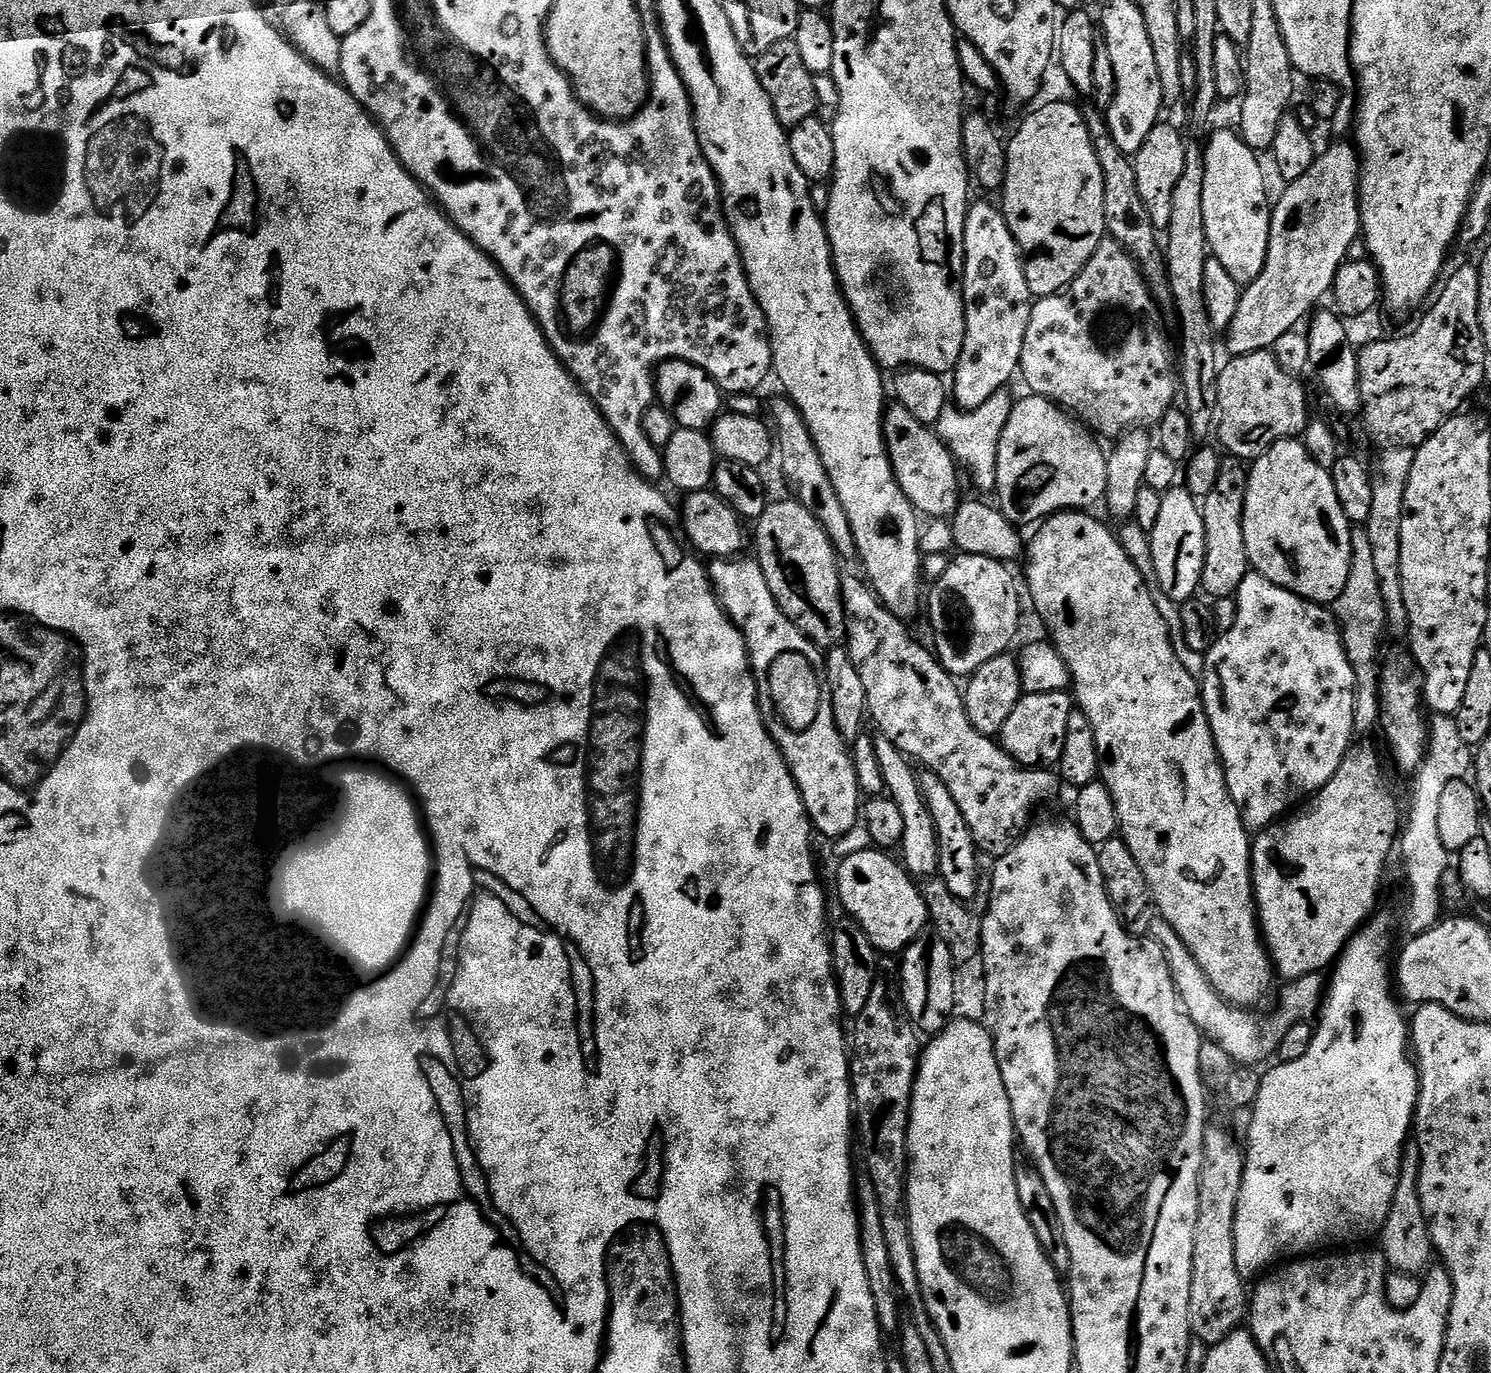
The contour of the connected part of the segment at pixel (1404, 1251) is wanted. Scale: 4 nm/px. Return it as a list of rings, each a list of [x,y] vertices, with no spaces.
[[[1415,1142],[1404,1145],[1404,1157],[1400,1163],[1398,1190],[1394,1190],[1394,1202],[1390,1206],[1390,1214],[1379,1233],[1378,1241],[1384,1247],[1384,1256],[1388,1259],[1388,1268],[1397,1272],[1423,1273],[1433,1259],[1432,1239],[1426,1226],[1426,1218],[1422,1214],[1422,1202],[1418,1182],[1420,1181],[1420,1151]]]

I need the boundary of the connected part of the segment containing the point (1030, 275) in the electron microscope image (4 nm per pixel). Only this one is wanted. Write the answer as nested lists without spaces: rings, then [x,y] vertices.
[[[1044,104],[1020,124],[1006,144],[1008,169],[1002,211],[1026,257],[1026,282],[1033,297],[1063,292],[1106,239],[1102,166],[1094,154],[1084,113],[1072,104]]]

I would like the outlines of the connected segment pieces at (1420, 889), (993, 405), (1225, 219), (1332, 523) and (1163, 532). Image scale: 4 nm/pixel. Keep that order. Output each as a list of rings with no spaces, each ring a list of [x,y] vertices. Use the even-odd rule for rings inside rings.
[[[1436,718],[1428,725],[1428,742],[1424,761],[1414,773],[1412,805],[1406,808],[1406,823],[1398,840],[1398,856],[1404,859],[1404,880],[1408,883],[1408,897],[1400,924],[1409,937],[1420,936],[1439,924],[1442,919],[1442,878],[1450,871],[1450,853],[1438,838],[1438,805],[1450,782],[1467,777],[1474,768],[1474,748],[1462,739],[1455,719]],[[1468,772],[1468,773],[1467,773]]]
[[[1008,390],[998,391],[994,398],[990,398],[990,402],[977,408],[965,410],[959,406],[949,406],[944,409],[938,425],[938,435],[947,444],[949,452],[962,465],[963,471],[972,475],[973,482],[988,494],[995,493],[996,490],[998,446],[1014,403],[1014,396],[1010,393]]]
[[[1213,131],[1204,146],[1202,209],[1208,247],[1215,260],[1226,266],[1226,274],[1241,286],[1254,283],[1262,274],[1270,242],[1272,208],[1266,200],[1256,155],[1235,131]]]
[[[1289,438],[1279,440],[1276,444],[1271,444],[1267,452],[1256,457],[1254,463],[1248,468],[1248,485],[1246,486],[1246,498],[1244,499],[1244,517],[1242,518],[1242,530],[1246,538],[1246,554],[1249,565],[1260,575],[1266,577],[1270,582],[1274,582],[1278,587],[1290,590],[1298,594],[1304,600],[1310,600],[1313,604],[1325,606],[1335,605],[1336,599],[1342,594],[1342,589],[1346,586],[1346,578],[1350,578],[1351,558],[1351,532],[1354,525],[1342,514],[1342,502],[1338,502],[1338,494],[1334,494],[1334,482],[1329,469],[1318,466],[1314,458],[1306,450],[1306,446],[1299,439]]]
[[[1177,486],[1163,493],[1162,510],[1150,535],[1155,583],[1175,602],[1193,599],[1201,591],[1202,570],[1206,566],[1206,526],[1201,505],[1187,487]]]

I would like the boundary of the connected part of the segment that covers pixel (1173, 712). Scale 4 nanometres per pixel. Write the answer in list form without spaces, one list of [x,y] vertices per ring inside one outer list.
[[[1071,510],[1059,511],[1048,517],[1035,529],[1036,537],[1029,539],[1026,544],[1026,560],[1028,556],[1028,592],[1032,595],[1032,604],[1040,615],[1040,620],[1049,628],[1050,639],[1062,654],[1066,666],[1072,675],[1071,691],[1074,693],[1075,703],[1079,711],[1090,718],[1090,726],[1094,726],[1094,738],[1098,738],[1098,754],[1100,755],[1099,779],[1110,790],[1110,798],[1114,798],[1114,810],[1118,810],[1120,819],[1119,835],[1130,846],[1130,854],[1142,866],[1142,874],[1146,874],[1146,882],[1150,882],[1152,903],[1159,915],[1182,938],[1190,954],[1198,962],[1198,966],[1212,983],[1212,989],[1229,1004],[1238,1008],[1251,1009],[1272,988],[1274,969],[1264,946],[1262,933],[1258,927],[1256,915],[1256,896],[1252,892],[1252,846],[1250,833],[1244,827],[1238,806],[1230,794],[1224,781],[1224,765],[1220,762],[1220,755],[1216,752],[1216,743],[1210,730],[1208,715],[1204,709],[1204,698],[1201,685],[1190,674],[1186,674],[1186,666],[1178,662],[1178,654],[1174,643],[1174,636],[1168,633],[1168,624],[1152,597],[1149,581],[1130,562],[1126,550],[1122,550],[1117,533],[1112,532],[1100,520],[1088,516],[1087,511]]]

